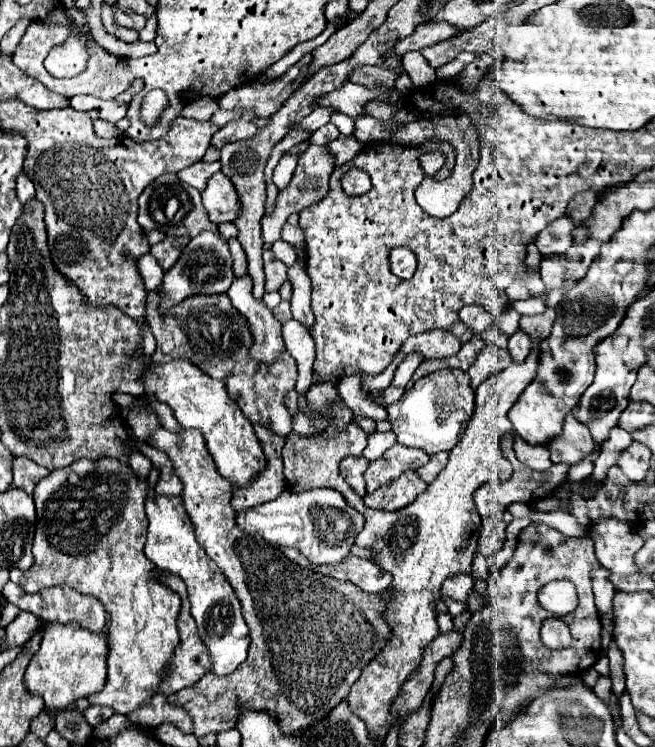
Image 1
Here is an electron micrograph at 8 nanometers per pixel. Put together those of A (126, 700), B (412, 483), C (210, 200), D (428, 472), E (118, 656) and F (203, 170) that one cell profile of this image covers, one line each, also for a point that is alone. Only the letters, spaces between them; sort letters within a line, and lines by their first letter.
A E
B
C
D
F

